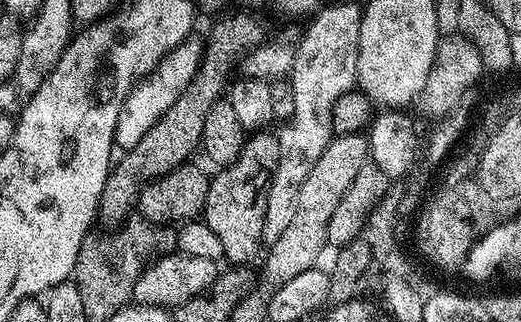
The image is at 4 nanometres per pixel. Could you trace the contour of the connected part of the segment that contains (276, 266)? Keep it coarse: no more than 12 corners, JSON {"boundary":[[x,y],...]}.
{"boundary":[[366,135],[335,136],[267,250],[268,289],[316,267],[329,218],[368,162]]}

